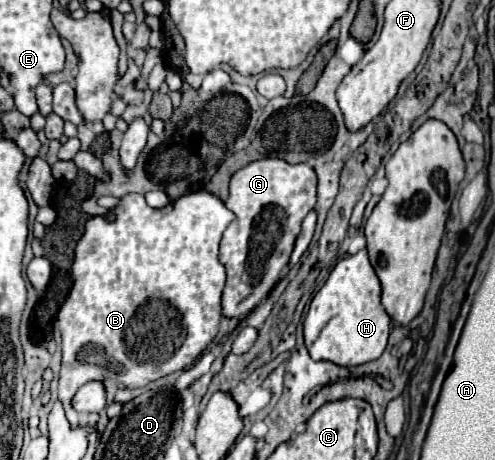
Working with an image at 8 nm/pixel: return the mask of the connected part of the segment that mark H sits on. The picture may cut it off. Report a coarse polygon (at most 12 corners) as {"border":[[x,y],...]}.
{"border":[[367,250],[341,258],[303,322],[313,360],[377,360],[391,332]]}

